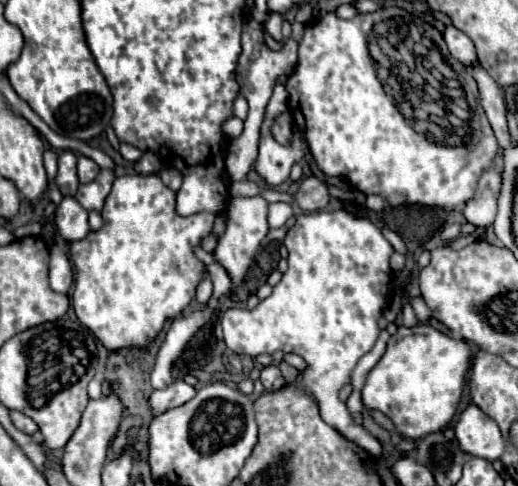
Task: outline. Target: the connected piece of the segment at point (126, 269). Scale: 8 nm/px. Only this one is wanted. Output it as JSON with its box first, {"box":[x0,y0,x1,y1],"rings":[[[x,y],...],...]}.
{"box":[70,175,216,353],"rings":[[[158,175],[116,177],[102,207],[104,225],[98,231],[90,231],[84,239],[70,243],[70,259],[76,267],[76,285],[72,293],[74,313],[112,353],[128,347],[146,349],[162,331],[164,321],[180,315],[194,299],[204,265],[194,257],[192,249],[200,245],[202,237],[210,235],[216,215],[200,211],[190,217],[180,217],[174,207],[176,193],[168,189]]]}

